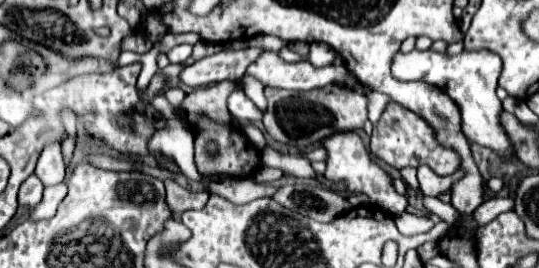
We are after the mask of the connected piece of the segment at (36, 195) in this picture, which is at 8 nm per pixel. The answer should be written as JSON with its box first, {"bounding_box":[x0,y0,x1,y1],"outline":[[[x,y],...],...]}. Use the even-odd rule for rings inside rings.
{"bounding_box":[18,174,42,208],"outline":[[[32,174],[22,186],[20,186],[20,192],[18,192],[18,204],[20,206],[28,206],[28,208],[34,208],[40,200],[42,200],[42,182]]]}

